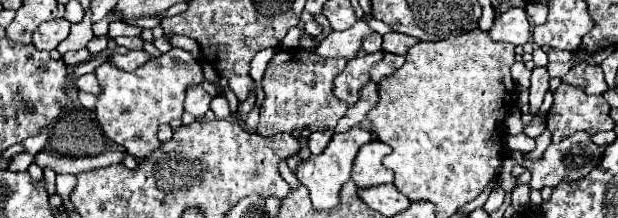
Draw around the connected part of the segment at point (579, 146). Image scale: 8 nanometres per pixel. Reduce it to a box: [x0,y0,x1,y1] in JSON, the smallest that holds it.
[522,131,600,189]

